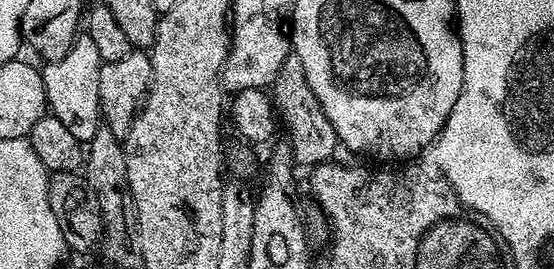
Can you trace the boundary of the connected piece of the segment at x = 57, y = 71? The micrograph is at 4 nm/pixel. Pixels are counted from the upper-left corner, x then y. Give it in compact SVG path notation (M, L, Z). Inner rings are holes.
M85 37L75 42L62 60L47 63L42 70L48 110L57 115L62 120L62 124L66 124L66 129L81 144L92 142L94 136L102 129L98 96L101 65L98 47L95 46L94 40Z

